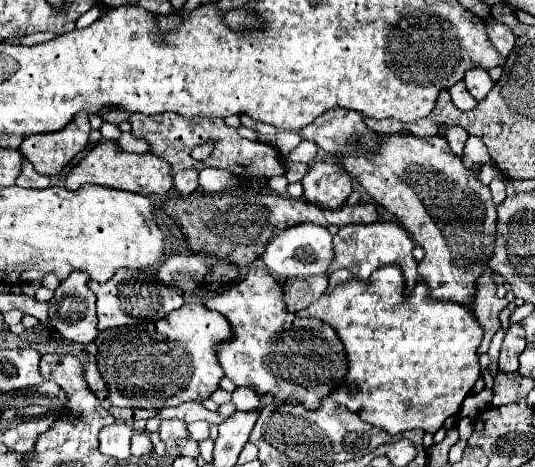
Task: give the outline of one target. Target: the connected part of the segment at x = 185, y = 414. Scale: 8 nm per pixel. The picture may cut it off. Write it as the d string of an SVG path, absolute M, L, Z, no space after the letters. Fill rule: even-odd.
M189 401L189 403L179 403L177 407L165 407L165 409L159 409L155 417L147 419L147 427L145 427L145 431L147 431L147 433L157 431L159 425L161 425L165 419L179 419L179 421L183 421L183 423L193 423L193 421L205 419L205 421L215 423L215 425L219 425L219 423L223 421L217 413L207 411L201 403Z

